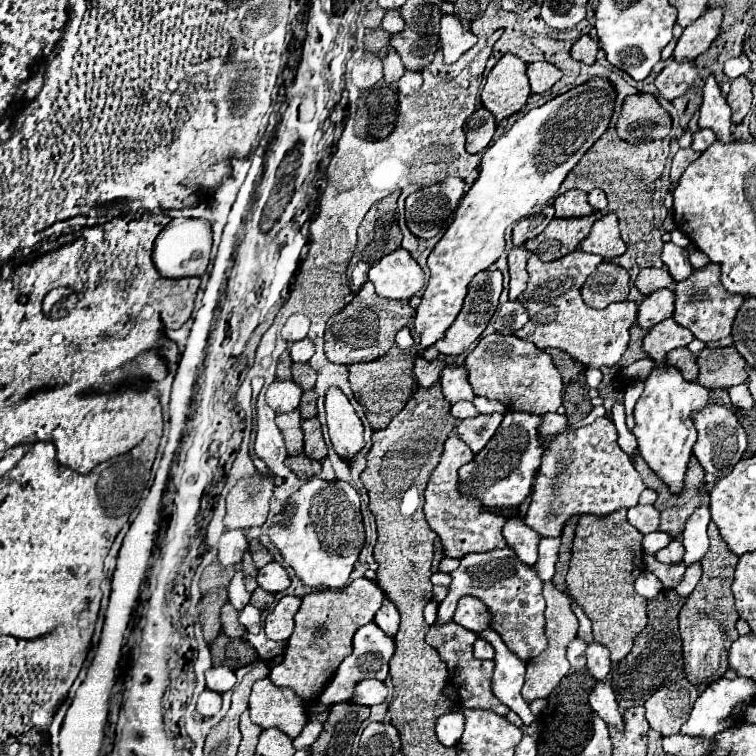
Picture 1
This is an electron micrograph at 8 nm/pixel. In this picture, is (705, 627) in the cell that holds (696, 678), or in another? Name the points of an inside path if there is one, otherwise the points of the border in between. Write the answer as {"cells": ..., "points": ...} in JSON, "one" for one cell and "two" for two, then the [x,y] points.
{"cells":"one","points":[[695,671]]}

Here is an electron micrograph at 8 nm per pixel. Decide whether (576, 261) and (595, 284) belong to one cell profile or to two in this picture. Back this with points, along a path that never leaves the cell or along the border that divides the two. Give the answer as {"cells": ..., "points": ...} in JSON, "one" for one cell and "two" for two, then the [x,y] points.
{"cells":"two","points":[[604,259],[593,273],[588,273],[588,278],[581,288],[585,304],[591,308],[603,309],[608,308],[614,303],[628,300]]}

